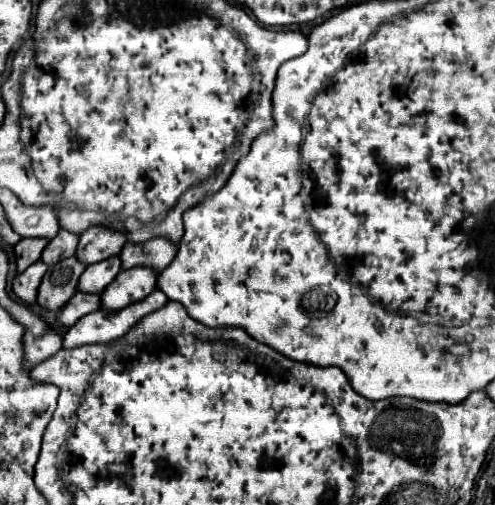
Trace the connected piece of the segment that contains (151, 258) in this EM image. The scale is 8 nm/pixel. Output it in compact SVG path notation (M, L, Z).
M163 237L151 239L143 245L127 243L119 255L121 269L151 267L161 273L173 261L175 251L177 251L177 247L173 247L173 243L167 243L167 239L163 239Z

